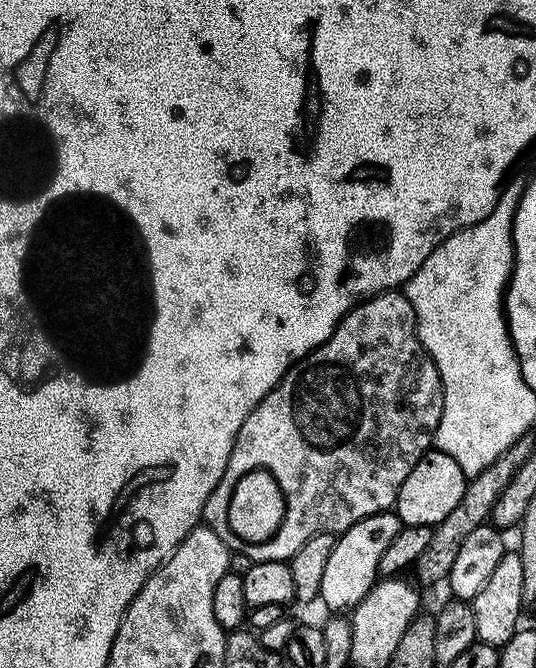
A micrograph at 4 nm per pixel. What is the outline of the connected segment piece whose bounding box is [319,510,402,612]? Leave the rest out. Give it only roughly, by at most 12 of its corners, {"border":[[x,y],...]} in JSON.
{"border":[[395,511],[339,533],[319,599],[351,610],[401,530]]}

